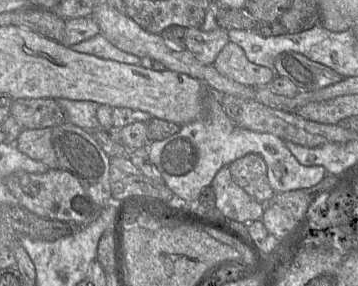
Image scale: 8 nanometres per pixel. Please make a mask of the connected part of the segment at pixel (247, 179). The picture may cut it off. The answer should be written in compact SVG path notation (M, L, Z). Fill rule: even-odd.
M256 153L247 154L229 164L233 181L248 195L262 204L273 201L274 190L269 185L267 166Z

